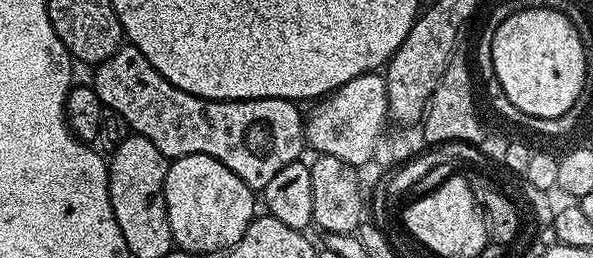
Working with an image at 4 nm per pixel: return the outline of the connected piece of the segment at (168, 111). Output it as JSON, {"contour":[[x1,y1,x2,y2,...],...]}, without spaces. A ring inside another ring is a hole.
{"contour":[[130,43,120,45,113,55,109,55,109,59,105,59,100,65,94,66,93,73,95,73,93,88,101,99,104,110,121,115,121,119,125,119,128,130,132,134,149,139,149,143,153,143,153,147,157,147,157,151,161,151,163,156,168,159,184,157,185,155,209,155,221,163,225,163,225,167,229,167,229,171,233,171,239,176,250,189,262,191,269,183,269,179,273,179,273,175,277,174,277,171,298,162,303,157,303,149,305,150,305,117,302,112,299,114,300,106,294,101,287,100,286,97,262,97,252,101,210,101,204,97,189,95,189,91,181,91,181,87,173,87,173,83,169,83,169,79,165,79,165,75,161,75,161,71,157,71,157,67,153,67,153,63,149,63,149,59,145,59,145,55,141,55,141,51,137,51,137,47]]}

